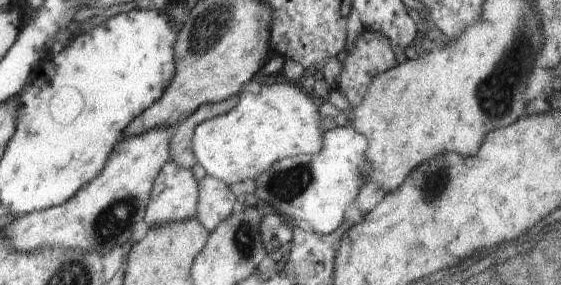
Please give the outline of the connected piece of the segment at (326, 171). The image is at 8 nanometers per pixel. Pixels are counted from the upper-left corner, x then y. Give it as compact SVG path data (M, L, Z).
M348 124L326 131L323 141L324 148L318 154L299 154L279 160L256 178L263 201L271 205L269 211L274 211L277 173L276 212L293 222L307 221L315 233L327 235L333 233L345 221L345 209L353 205L361 187L369 182L363 181L362 177L362 171L368 171L365 166L368 163L365 157L368 139Z

